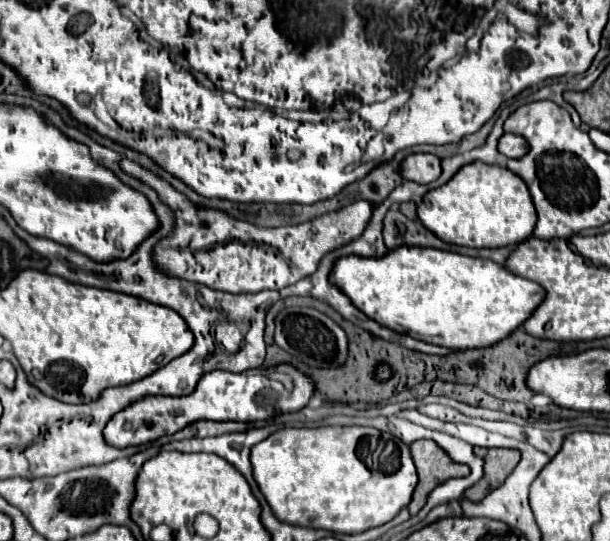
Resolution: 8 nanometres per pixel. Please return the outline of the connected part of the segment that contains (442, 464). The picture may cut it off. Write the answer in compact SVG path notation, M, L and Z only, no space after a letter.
M430 439L414 441L410 451L412 451L412 459L416 463L420 481L414 491L412 501L408 505L408 511L410 511L410 515L416 515L426 505L426 499L434 487L438 487L444 481L454 479L454 477L466 477L470 473L470 469L468 469L468 465L452 461L448 457L448 453Z

